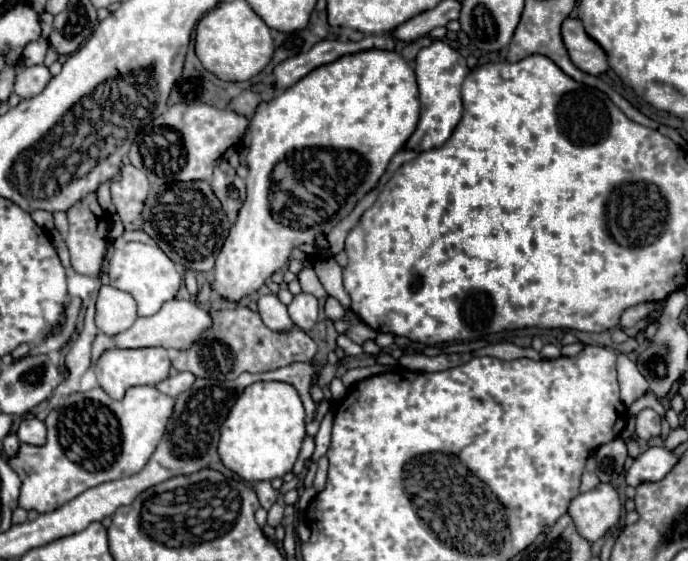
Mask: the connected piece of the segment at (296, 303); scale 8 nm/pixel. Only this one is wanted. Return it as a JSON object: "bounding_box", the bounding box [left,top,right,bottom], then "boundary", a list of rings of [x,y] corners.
{"bounding_box":[289,292,319,332],"boundary":[[[301,292],[289,304],[289,316],[295,322],[295,326],[301,328],[303,332],[313,330],[313,326],[317,322],[317,314],[319,314],[319,304],[317,304],[317,298],[311,294]]]}

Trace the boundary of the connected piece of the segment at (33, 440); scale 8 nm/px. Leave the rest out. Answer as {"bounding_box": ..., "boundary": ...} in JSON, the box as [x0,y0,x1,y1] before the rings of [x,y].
{"bounding_box":[17,418,45,444],"boundary":[[[27,418],[19,424],[19,430],[17,430],[17,436],[21,442],[27,442],[27,444],[45,444],[45,424],[37,418]]]}

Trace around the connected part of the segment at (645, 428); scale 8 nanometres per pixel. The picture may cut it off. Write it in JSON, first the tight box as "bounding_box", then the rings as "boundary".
{"bounding_box":[635,410,661,440],"boundary":[[[641,410],[639,416],[637,416],[635,432],[643,440],[659,436],[661,434],[661,418],[659,418],[659,414],[653,412],[653,410]]]}

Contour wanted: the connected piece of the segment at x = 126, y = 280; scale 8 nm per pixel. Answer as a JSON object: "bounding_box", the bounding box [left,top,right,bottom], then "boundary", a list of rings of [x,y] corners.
{"bounding_box":[107,242,181,316],"boundary":[[[125,242],[123,246],[115,248],[107,266],[107,274],[113,288],[125,290],[135,298],[139,316],[153,316],[161,304],[175,298],[181,286],[181,274],[177,272],[173,260],[169,260],[161,248],[143,242]]]}

